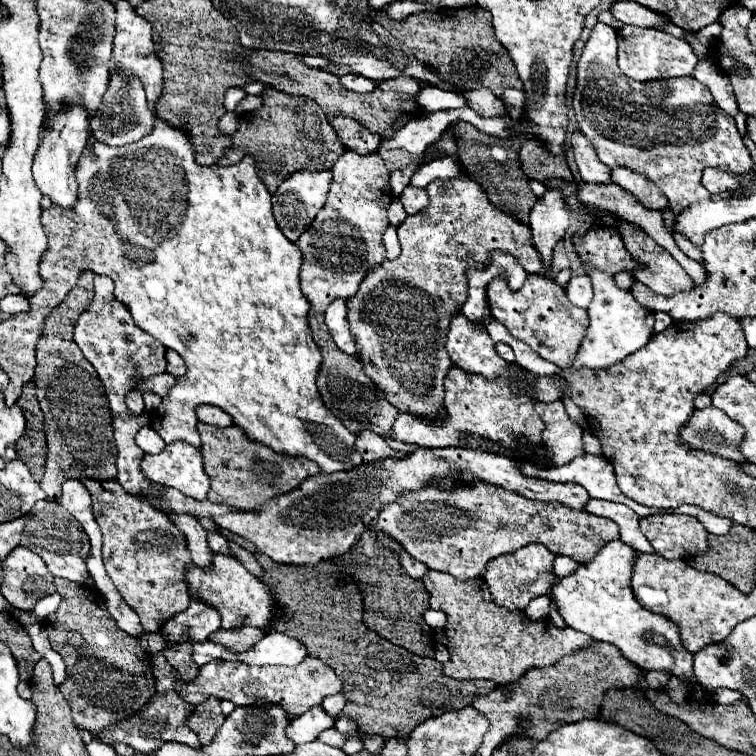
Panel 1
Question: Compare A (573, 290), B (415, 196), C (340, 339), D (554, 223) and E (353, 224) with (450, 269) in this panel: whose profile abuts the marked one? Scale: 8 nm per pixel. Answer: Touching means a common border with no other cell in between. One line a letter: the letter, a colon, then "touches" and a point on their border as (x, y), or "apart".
A: apart
B: touches (424, 206)
C: touches (351, 329)
D: touches (535, 249)
E: touches (363, 278)

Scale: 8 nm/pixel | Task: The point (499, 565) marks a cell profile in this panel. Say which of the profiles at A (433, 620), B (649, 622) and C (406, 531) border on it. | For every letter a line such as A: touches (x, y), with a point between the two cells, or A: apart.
A: apart
B: touches (549, 585)
C: touches (516, 550)

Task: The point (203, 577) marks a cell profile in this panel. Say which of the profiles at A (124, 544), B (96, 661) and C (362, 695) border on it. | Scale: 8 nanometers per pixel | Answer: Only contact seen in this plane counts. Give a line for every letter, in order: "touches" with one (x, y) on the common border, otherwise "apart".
A: touches (186, 582)
B: apart
C: touches (272, 599)

